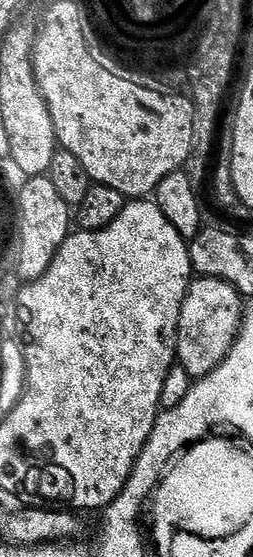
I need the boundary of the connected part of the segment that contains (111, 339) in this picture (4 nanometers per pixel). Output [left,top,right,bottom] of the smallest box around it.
[18,198,193,506]

